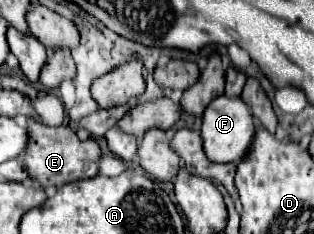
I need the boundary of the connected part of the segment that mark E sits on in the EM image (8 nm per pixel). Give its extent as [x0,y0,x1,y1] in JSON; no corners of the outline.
[22,119,102,187]

